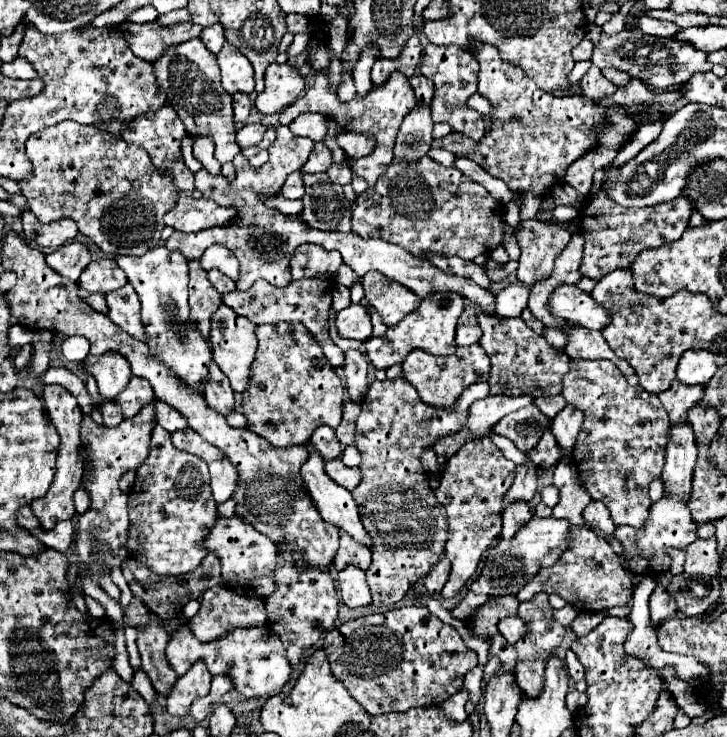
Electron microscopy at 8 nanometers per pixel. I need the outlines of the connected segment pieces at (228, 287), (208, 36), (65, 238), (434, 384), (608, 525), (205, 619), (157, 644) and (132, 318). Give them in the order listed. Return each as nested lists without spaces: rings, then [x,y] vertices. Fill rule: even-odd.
[[[211,269],[211,271],[209,271],[209,281],[213,283],[213,287],[215,287],[219,293],[227,293],[227,291],[233,291],[233,289],[235,289],[235,281],[231,281],[227,275],[223,275],[223,273],[217,271],[217,269]]]
[[[215,23],[207,29],[203,29],[201,33],[201,41],[205,43],[205,47],[211,51],[211,53],[219,53],[223,43],[225,43],[225,37],[223,37],[223,27],[221,23]]]
[[[25,211],[21,219],[25,235],[43,247],[57,249],[77,235],[77,225],[73,223],[73,219],[61,219],[57,223],[41,223],[31,211]]]
[[[479,345],[459,347],[453,355],[439,355],[439,357],[429,355],[427,351],[411,351],[405,357],[405,363],[401,363],[401,367],[403,367],[403,379],[407,379],[417,389],[421,399],[429,405],[439,407],[451,407],[465,387],[489,379],[489,357],[485,355],[485,351],[481,351]]]
[[[591,501],[583,511],[583,519],[589,527],[595,527],[597,531],[601,531],[605,535],[613,535],[613,531],[615,531],[615,523],[611,521],[611,515],[609,515],[609,509],[605,507],[605,503]]]
[[[227,587],[207,589],[201,597],[199,613],[193,619],[189,619],[189,627],[199,641],[213,641],[213,639],[219,639],[221,635],[237,629],[237,627],[261,627],[265,623],[267,623],[265,605],[259,597],[243,595],[243,593],[237,593]]]
[[[151,613],[149,623],[145,627],[137,627],[137,649],[143,661],[141,667],[149,675],[155,691],[167,695],[177,675],[165,659],[165,645],[169,641],[169,635],[165,635],[165,627],[161,627],[157,619],[159,617]]]
[[[129,283],[119,291],[109,291],[107,305],[109,305],[109,319],[113,323],[123,327],[123,331],[133,335],[135,339],[145,341],[145,333],[139,317],[139,299]]]

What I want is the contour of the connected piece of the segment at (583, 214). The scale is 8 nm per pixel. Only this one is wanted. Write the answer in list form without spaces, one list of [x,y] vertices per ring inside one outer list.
[[[621,167],[605,169],[603,185],[595,195],[587,195],[585,201],[579,205],[581,237],[585,239],[585,255],[581,259],[581,273],[591,279],[601,279],[615,269],[629,269],[633,259],[647,247],[661,247],[663,243],[677,241],[683,231],[689,227],[689,217],[693,213],[693,203],[679,195],[669,203],[661,203],[657,207],[643,207],[643,209],[627,209],[613,199],[609,199],[607,191],[617,183]]]

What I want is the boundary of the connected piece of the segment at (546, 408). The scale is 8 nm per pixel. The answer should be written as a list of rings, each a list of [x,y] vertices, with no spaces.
[[[555,395],[555,397],[537,397],[535,399],[535,405],[539,407],[539,411],[543,413],[543,415],[547,415],[549,419],[553,419],[567,403],[565,403],[565,397],[563,395]]]

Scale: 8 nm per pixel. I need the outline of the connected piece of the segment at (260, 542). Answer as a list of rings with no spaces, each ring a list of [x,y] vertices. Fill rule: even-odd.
[[[217,515],[217,523],[213,525],[213,529],[209,529],[209,535],[203,541],[203,547],[217,555],[221,561],[221,583],[223,585],[231,585],[231,583],[243,583],[255,577],[263,577],[273,573],[275,569],[275,543],[261,535],[259,531],[253,531],[253,527],[249,527],[249,523],[245,523],[245,519],[241,519],[241,515],[231,515],[231,517],[221,517]]]

